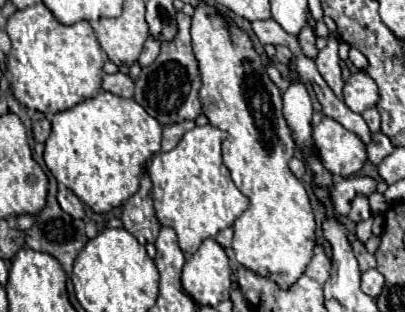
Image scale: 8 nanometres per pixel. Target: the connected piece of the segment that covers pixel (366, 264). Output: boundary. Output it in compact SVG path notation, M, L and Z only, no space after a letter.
M352 239L352 247L354 247L354 253L356 253L356 259L360 263L360 271L368 271L372 267L376 267L376 259L372 253L368 253L368 249L364 247L362 241L358 239Z

